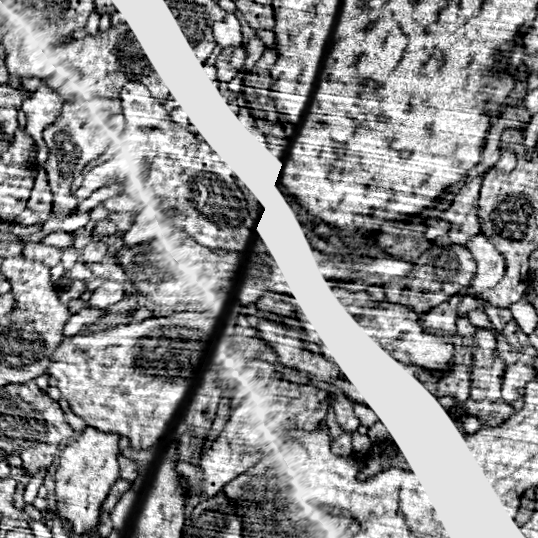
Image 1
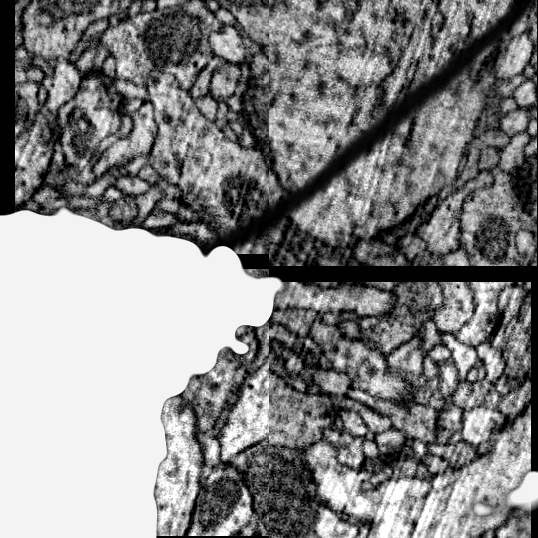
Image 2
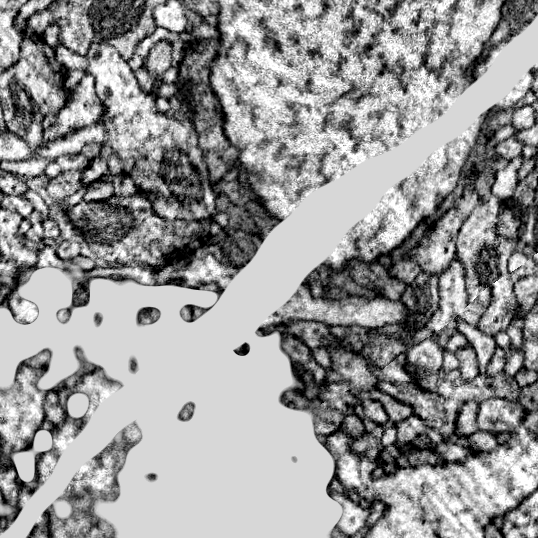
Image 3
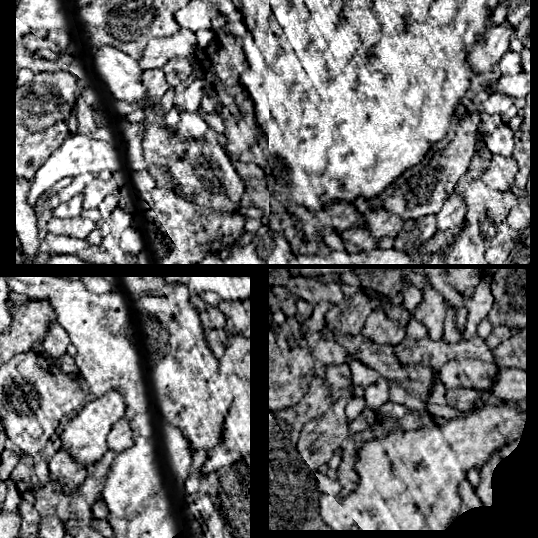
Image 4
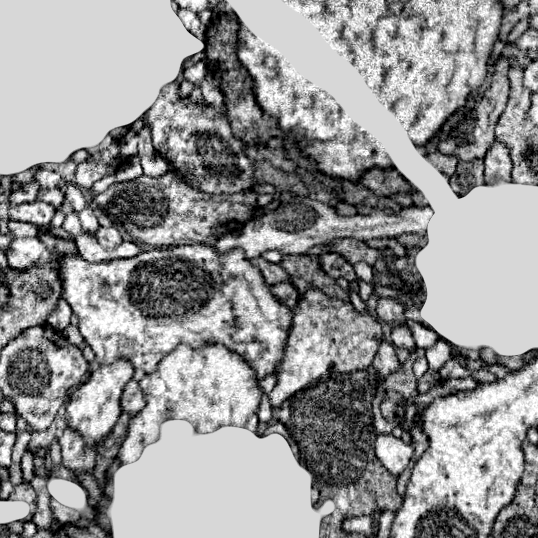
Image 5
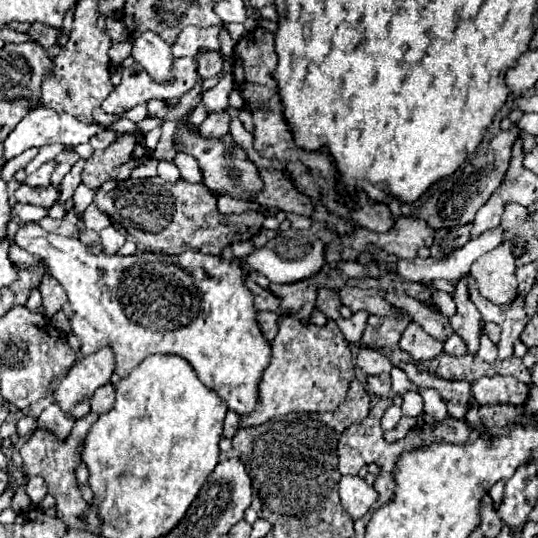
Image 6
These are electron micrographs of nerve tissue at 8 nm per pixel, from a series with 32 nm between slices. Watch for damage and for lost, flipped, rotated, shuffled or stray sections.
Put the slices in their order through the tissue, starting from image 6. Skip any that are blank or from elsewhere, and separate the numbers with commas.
6, 4, 5, 3, 2, 1

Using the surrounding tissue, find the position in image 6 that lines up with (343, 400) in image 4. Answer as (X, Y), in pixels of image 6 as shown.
(381, 407)

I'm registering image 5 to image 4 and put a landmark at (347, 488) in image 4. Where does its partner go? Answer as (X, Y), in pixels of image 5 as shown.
(420, 450)

